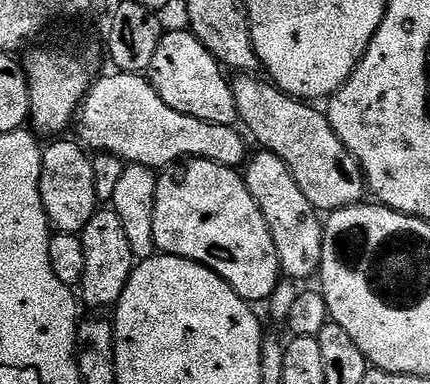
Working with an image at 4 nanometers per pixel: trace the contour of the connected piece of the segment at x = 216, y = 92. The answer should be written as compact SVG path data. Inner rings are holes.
M189 30L167 31L160 46L156 46L156 54L148 69L151 86L168 106L172 106L172 110L180 110L180 114L188 114L204 122L231 126L238 120L238 111L234 89L225 75L227 73L218 59Z

